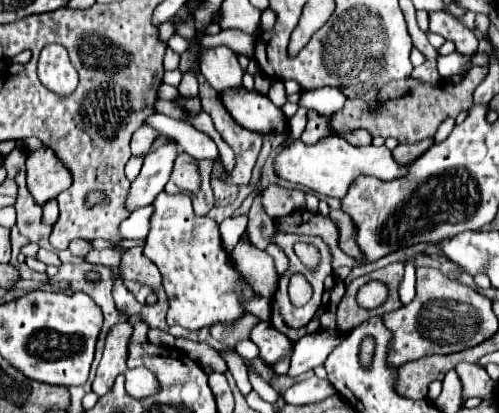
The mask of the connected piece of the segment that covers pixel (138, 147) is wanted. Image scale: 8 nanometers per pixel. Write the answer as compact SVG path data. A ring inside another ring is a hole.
M148 124L140 126L132 136L132 154L134 156L146 156L154 144L154 140L160 136L160 132Z

